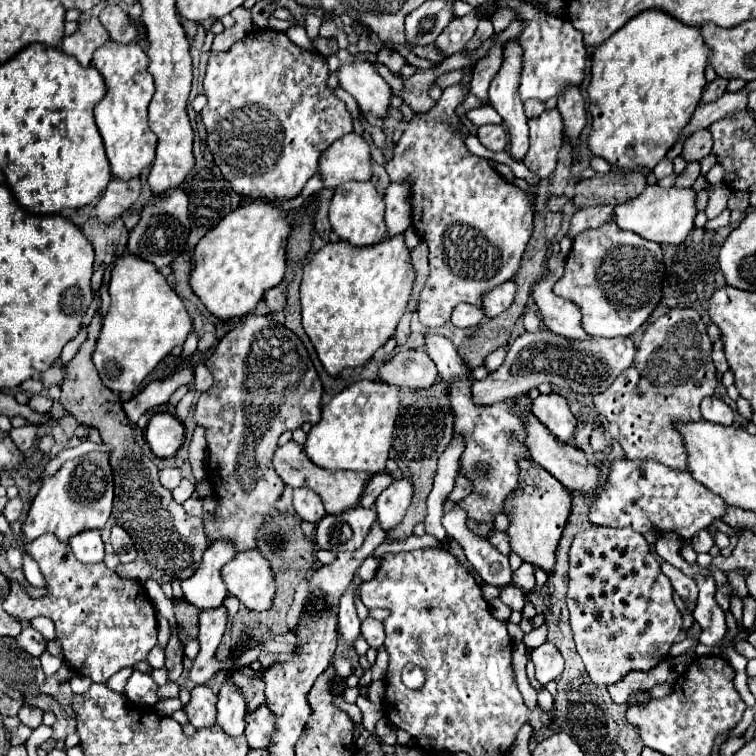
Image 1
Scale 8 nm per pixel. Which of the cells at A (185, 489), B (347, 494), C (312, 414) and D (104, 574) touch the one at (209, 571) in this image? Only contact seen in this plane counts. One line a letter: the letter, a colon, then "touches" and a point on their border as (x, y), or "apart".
A: apart
B: apart
C: touches (228, 541)
D: apart

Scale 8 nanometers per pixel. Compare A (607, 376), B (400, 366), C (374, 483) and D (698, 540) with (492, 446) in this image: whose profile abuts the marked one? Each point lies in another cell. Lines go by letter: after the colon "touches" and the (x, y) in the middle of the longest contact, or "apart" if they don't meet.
A: touches (494, 402)
B: touches (432, 360)
C: apart
D: apart

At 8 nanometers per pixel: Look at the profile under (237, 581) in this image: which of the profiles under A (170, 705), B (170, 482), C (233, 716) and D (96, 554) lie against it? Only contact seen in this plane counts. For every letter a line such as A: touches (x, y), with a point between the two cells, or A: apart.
A: apart
B: apart
C: apart
D: apart

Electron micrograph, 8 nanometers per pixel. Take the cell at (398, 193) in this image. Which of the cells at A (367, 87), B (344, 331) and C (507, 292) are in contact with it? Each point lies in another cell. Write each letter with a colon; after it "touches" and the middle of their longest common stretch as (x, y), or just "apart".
A: apart
B: touches (395, 235)
C: apart

